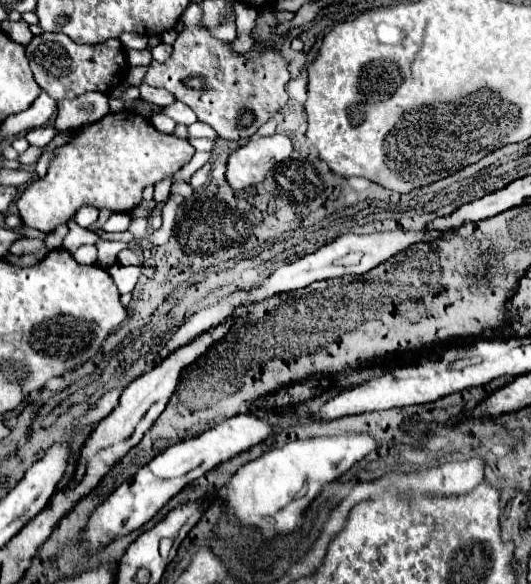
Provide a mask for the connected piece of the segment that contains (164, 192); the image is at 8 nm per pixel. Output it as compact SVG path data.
M172 176L165 178L164 180L160 181L154 187L154 196L153 199L157 202L165 202L170 195L170 188L172 185Z

